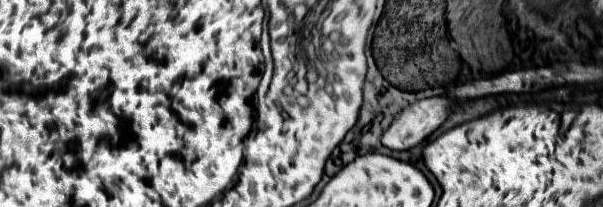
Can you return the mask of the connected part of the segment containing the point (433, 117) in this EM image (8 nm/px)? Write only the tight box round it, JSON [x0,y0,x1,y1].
[382,97,450,151]

